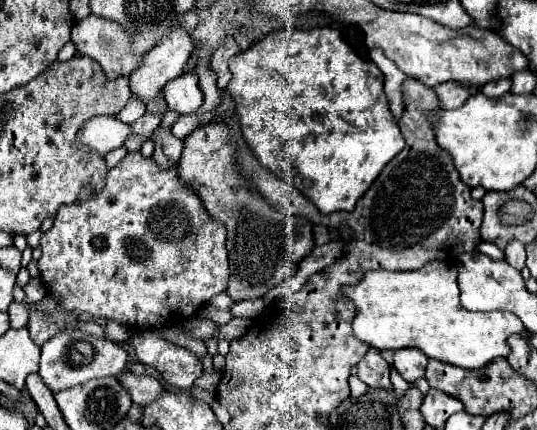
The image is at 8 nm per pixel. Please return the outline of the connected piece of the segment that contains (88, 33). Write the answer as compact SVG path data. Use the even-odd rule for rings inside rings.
M88 16L86 20L76 22L72 26L72 42L74 42L78 54L90 56L102 66L108 80L116 80L120 76L130 76L138 66L142 66L144 56L132 52L132 34L128 34L116 22L110 22L110 20L98 18L98 16Z

